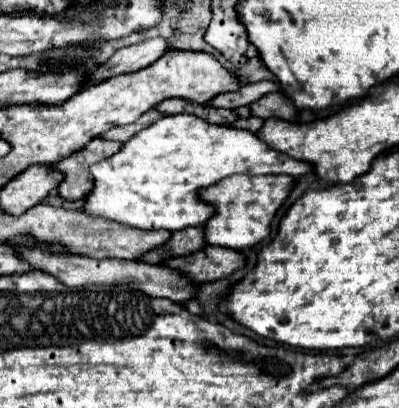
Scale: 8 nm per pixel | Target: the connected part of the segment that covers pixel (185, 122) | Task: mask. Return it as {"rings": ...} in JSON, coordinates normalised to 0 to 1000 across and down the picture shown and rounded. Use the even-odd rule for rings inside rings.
{"rings":[[[439,279],[358,314],[303,373],[228,407],[238,461],[218,480],[213,525],[258,529],[353,564],[459,564],[464,554],[509,554],[539,510],[499,485],[499,466],[584,426],[659,431],[724,426],[764,431],[779,422],[774,397],[724,387],[624,324],[584,309],[524,304],[489,279]]]}

